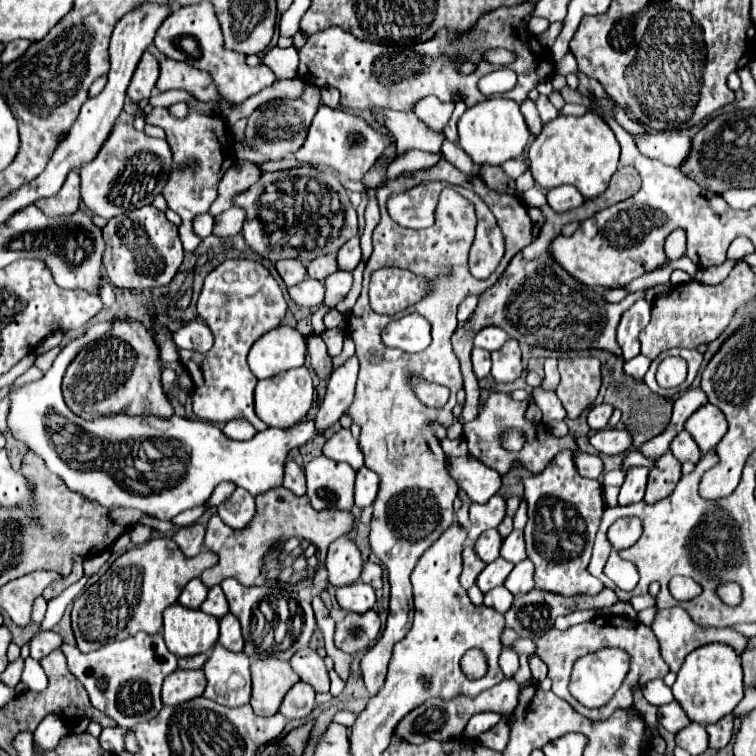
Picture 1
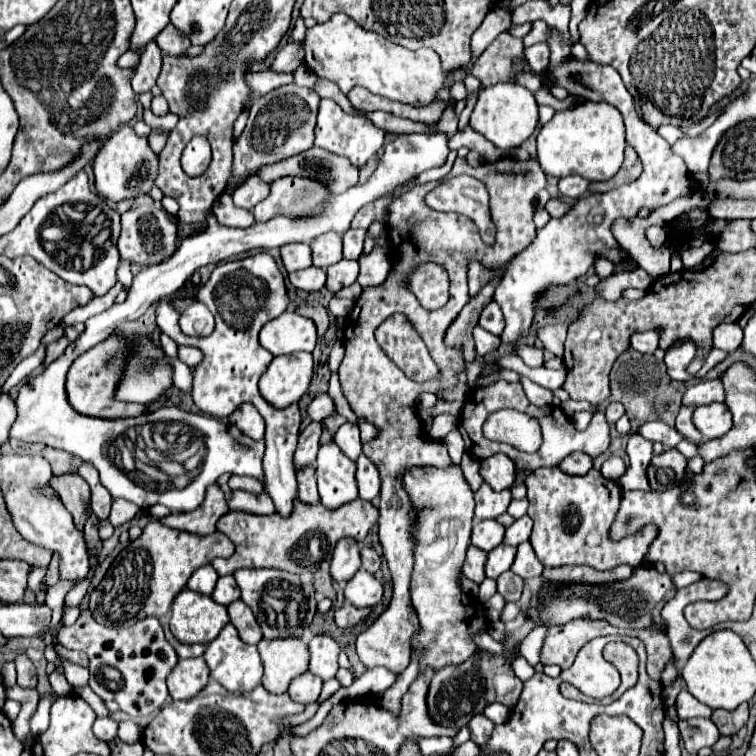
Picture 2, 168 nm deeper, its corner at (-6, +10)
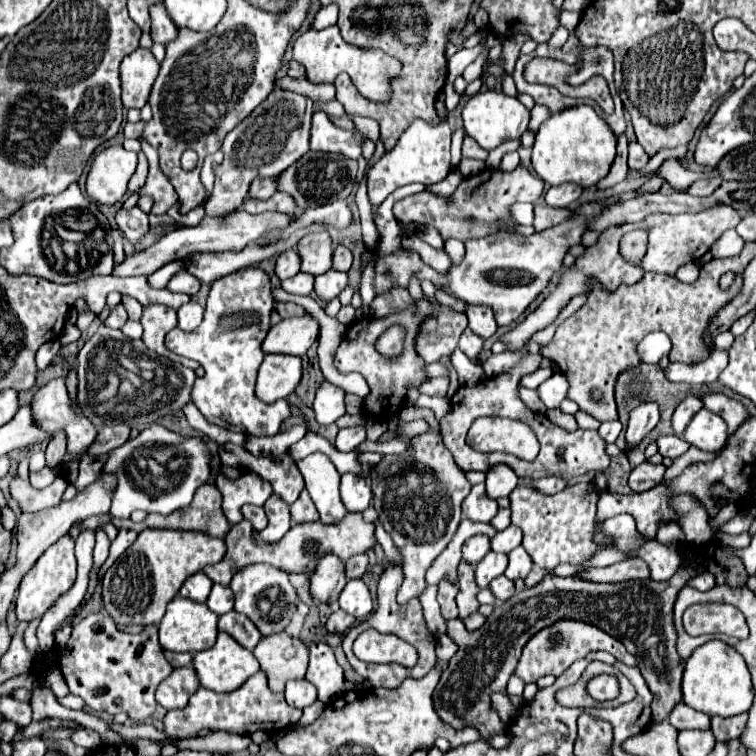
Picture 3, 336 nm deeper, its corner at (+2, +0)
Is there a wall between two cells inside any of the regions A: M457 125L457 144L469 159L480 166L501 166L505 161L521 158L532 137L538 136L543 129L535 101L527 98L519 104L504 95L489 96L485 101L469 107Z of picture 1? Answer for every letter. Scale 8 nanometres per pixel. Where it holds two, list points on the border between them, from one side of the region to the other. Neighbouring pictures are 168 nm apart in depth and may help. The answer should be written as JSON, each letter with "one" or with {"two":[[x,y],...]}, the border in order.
{"A":{"two":[[521,104],[521,113],[532,136]]}}

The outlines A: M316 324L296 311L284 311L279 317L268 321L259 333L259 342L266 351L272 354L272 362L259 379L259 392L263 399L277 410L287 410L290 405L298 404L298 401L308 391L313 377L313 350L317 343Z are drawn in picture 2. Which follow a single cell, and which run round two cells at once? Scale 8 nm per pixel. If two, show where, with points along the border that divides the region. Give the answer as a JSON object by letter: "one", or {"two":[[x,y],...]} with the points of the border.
{"A":{"two":[[311,353],[299,351],[273,357]]}}

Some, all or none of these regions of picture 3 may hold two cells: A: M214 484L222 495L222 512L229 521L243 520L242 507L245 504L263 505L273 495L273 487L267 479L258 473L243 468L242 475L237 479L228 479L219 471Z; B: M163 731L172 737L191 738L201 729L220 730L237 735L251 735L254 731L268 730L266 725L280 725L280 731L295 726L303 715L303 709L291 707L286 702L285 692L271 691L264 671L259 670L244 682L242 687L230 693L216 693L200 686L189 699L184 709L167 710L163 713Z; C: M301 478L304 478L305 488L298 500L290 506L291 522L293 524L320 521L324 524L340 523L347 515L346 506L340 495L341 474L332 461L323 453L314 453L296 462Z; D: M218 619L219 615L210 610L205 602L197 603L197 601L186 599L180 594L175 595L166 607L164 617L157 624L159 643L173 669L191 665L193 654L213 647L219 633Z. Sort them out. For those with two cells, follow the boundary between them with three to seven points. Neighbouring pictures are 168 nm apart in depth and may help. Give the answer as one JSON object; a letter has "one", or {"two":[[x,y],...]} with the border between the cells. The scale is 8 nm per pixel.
{"A":"one","B":"one","C":{"two":[[304,488],[307,490],[319,519]]},"D":{"two":[[164,650],[189,652],[192,654]]}}

